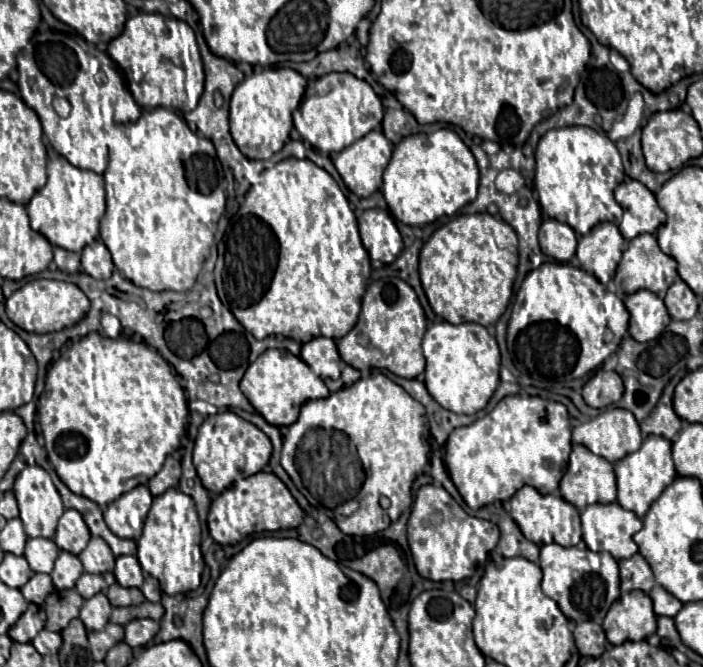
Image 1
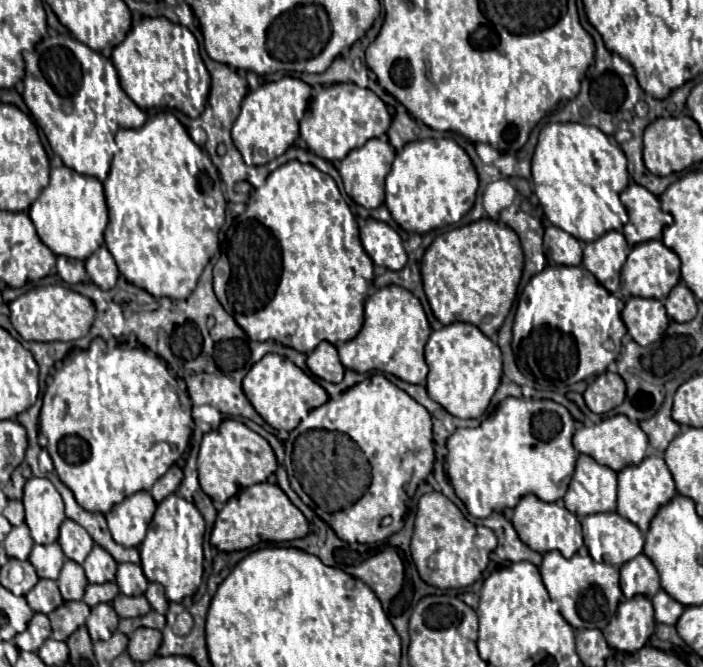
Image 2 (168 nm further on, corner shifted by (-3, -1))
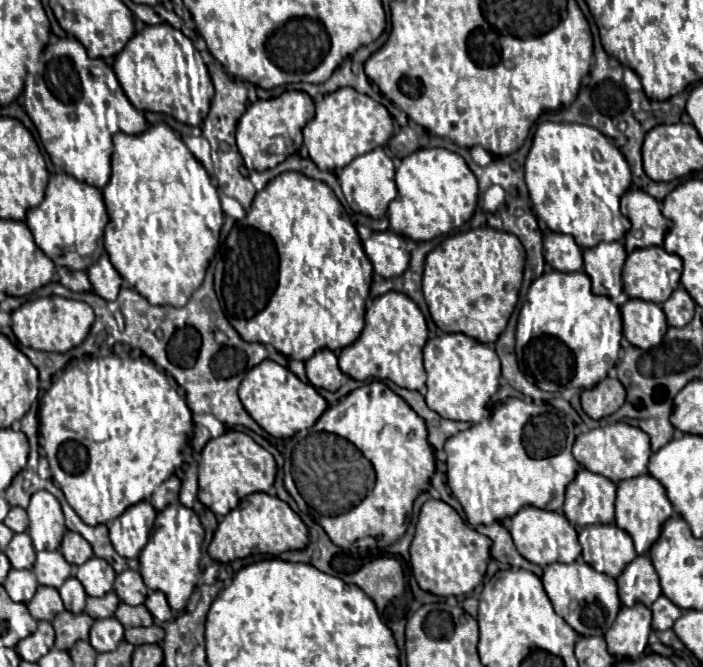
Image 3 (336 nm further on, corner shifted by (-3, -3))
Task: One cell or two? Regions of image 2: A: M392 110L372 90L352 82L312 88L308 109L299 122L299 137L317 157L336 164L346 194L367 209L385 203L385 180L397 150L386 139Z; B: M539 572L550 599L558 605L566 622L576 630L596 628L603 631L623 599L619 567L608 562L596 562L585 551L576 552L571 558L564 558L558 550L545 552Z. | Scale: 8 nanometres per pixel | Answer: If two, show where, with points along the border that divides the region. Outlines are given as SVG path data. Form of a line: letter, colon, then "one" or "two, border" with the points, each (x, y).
A: two, border (385, 138), (380, 136), (367, 139), (361, 145), (354, 147), (337, 163)
B: one

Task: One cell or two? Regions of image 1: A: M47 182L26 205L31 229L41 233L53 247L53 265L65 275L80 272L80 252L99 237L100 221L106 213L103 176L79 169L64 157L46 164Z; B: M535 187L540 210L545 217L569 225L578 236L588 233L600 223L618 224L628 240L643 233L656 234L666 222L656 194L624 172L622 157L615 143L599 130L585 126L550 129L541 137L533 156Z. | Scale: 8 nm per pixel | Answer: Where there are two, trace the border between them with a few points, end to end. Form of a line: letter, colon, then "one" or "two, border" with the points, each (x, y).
A: two, border (53, 248), (60, 246), (79, 253)
B: two, border (626, 176), (613, 190), (614, 199), (622, 209), (622, 215), (618, 224)

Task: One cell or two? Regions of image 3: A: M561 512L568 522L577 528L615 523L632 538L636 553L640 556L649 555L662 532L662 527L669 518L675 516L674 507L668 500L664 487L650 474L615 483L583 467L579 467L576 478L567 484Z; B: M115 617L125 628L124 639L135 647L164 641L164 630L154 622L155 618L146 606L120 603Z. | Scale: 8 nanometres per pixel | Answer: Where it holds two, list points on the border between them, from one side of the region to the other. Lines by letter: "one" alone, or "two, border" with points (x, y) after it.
A: two, border (617, 483), (614, 501), (615, 522)
B: two, border (155, 623), (149, 626), (131, 626), (125, 629)

